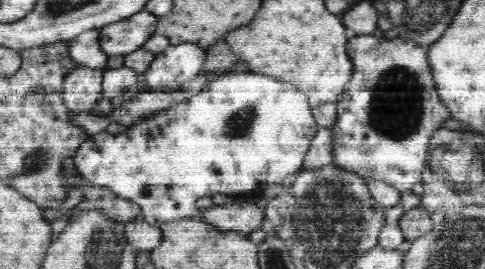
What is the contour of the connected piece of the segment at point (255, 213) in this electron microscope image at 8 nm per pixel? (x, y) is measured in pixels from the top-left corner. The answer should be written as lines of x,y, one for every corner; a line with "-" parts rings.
255,201
237,202
231,206
214,204
203,214
202,220
209,220
209,224
217,224
217,228
221,228
223,232
233,230
249,236
253,231
263,228
265,212
264,208
257,207

